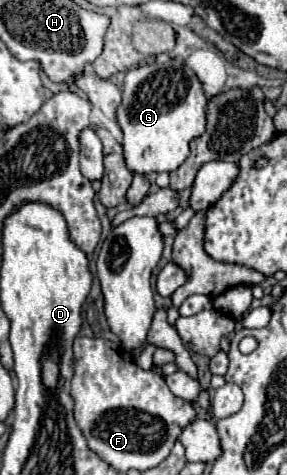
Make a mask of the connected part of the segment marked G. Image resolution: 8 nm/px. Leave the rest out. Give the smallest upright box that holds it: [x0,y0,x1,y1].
[117,59,207,175]

